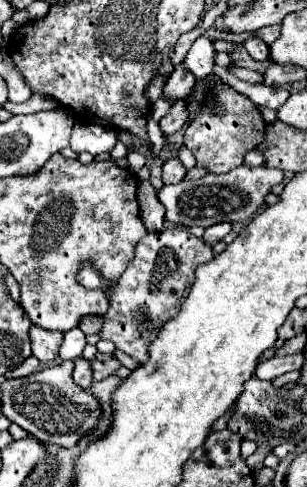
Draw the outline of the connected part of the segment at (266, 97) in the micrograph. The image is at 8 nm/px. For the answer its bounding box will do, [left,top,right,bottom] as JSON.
[227,74,289,110]

